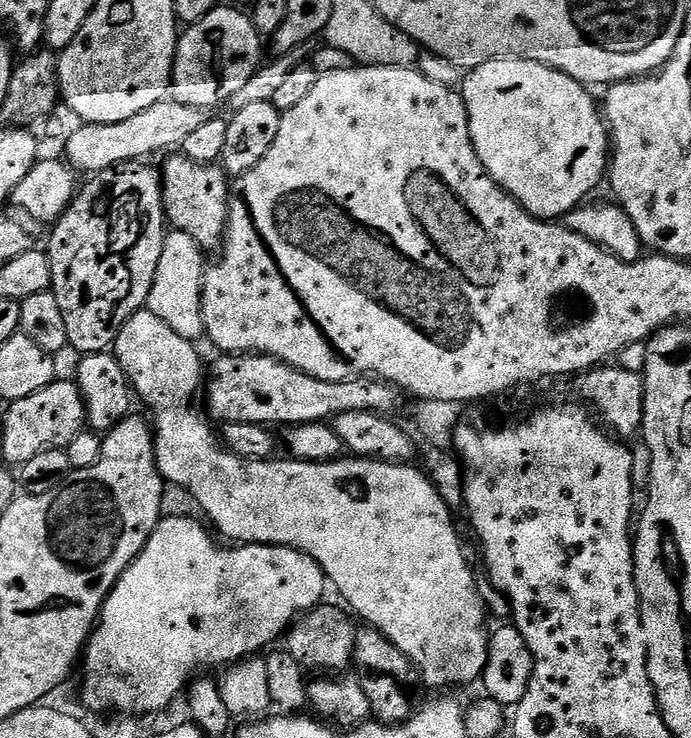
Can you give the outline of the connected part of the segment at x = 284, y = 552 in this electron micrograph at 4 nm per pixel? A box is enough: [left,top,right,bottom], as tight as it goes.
[82,514,326,714]

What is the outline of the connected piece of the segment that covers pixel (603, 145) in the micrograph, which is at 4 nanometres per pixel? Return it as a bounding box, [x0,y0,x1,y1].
[462,58,610,221]

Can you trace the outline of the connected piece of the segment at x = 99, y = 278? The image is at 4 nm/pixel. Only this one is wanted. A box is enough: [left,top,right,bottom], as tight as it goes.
[46,162,166,356]

